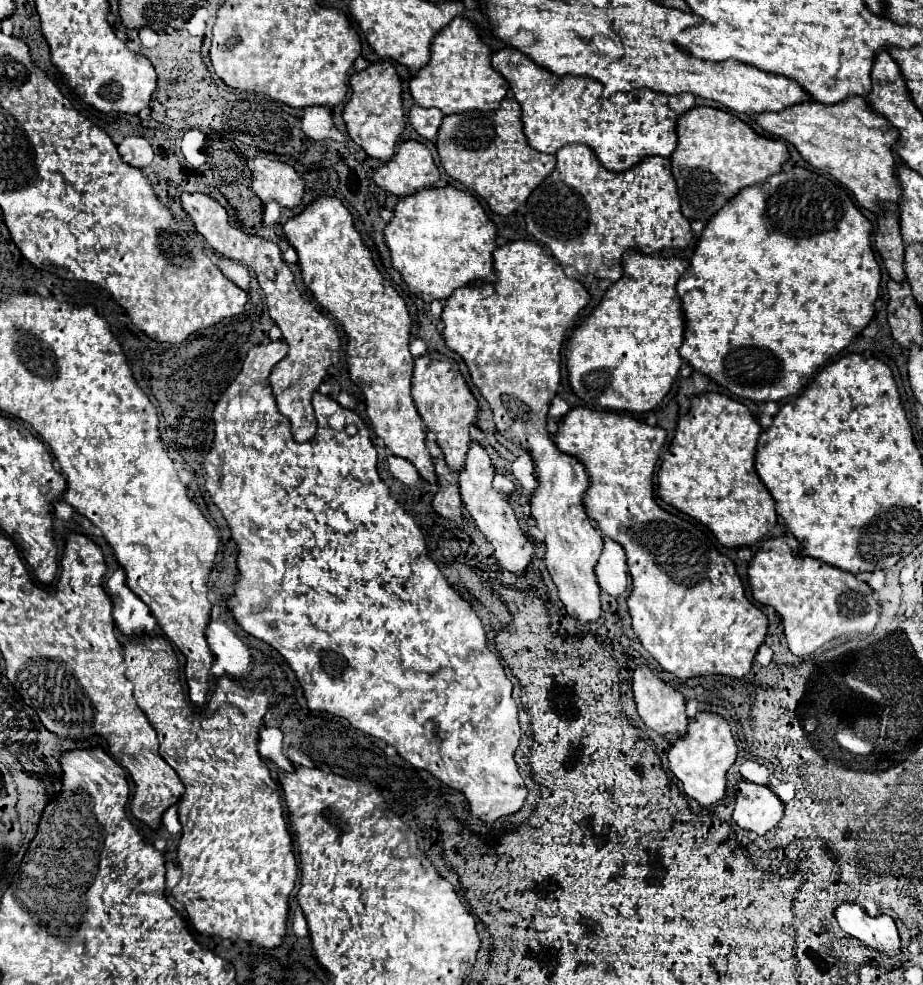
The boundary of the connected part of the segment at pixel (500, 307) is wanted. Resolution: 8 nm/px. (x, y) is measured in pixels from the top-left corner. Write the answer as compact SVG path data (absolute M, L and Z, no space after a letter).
M532 240L508 242L498 250L494 250L492 260L496 272L494 282L486 282L486 280L470 282L468 286L458 288L446 300L442 310L444 340L450 350L462 356L474 386L488 400L494 414L496 430L504 438L518 442L534 458L534 466L538 472L538 488L530 506L532 506L532 518L536 520L536 526L546 534L544 540L546 568L554 578L558 596L566 606L568 614L576 618L580 624L588 624L600 618L602 614L600 586L594 574L594 566L598 564L598 558L602 554L602 536L590 524L582 506L582 496L586 492L586 486L590 484L588 474L576 458L560 452L554 446L554 442L546 432L546 418L548 418L546 412L560 384L562 344L566 340L566 334L578 324L578 314L590 302L590 294L578 280L568 278L562 266L552 256L546 256L540 244Z

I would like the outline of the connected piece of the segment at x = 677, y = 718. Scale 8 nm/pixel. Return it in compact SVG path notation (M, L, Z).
M638 666L634 670L632 688L634 688L634 700L636 700L636 706L638 706L638 714L650 730L654 730L662 736L672 734L674 738L680 738L680 736L686 734L686 728L688 728L688 716L684 712L686 700L680 692L676 692L670 684L656 678L648 666Z

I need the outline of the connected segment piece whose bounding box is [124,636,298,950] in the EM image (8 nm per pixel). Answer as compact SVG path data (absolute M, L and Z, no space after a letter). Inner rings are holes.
M142 636L130 640L124 646L124 660L126 676L134 684L136 702L158 734L160 756L176 770L186 788L178 802L182 838L176 858L182 878L172 888L172 896L184 904L190 922L204 936L218 936L230 942L254 942L268 950L280 946L286 936L288 900L298 878L298 866L292 836L286 830L282 814L278 784L258 754L258 734L272 694L270 680L264 678L256 690L248 690L236 680L222 676L216 680L210 700L202 708L194 708L186 696L184 682L178 678L180 672L172 658L172 646L164 638Z

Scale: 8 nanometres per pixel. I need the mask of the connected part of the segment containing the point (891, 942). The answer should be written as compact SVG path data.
M844 902L836 908L836 920L846 934L860 940L866 948L880 952L884 958L896 960L898 964L904 962L900 952L900 936L892 918L872 918L856 902Z

